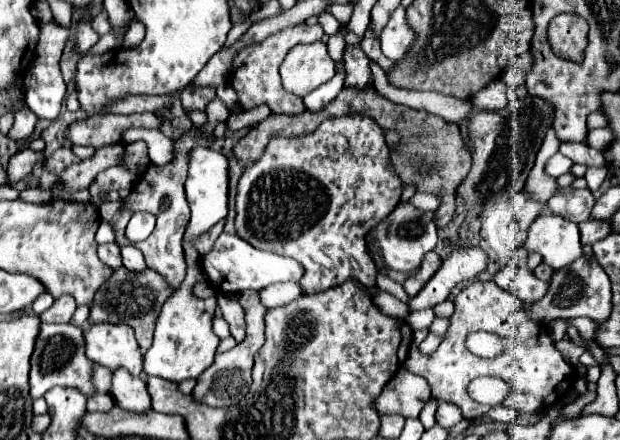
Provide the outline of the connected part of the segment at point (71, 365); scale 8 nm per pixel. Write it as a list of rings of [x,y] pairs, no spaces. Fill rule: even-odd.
[[[41,323],[41,333],[35,343],[35,351],[31,355],[31,397],[39,399],[51,387],[75,387],[87,397],[95,395],[95,385],[91,381],[95,363],[85,355],[85,335],[79,327],[65,323],[65,325],[47,325]]]

